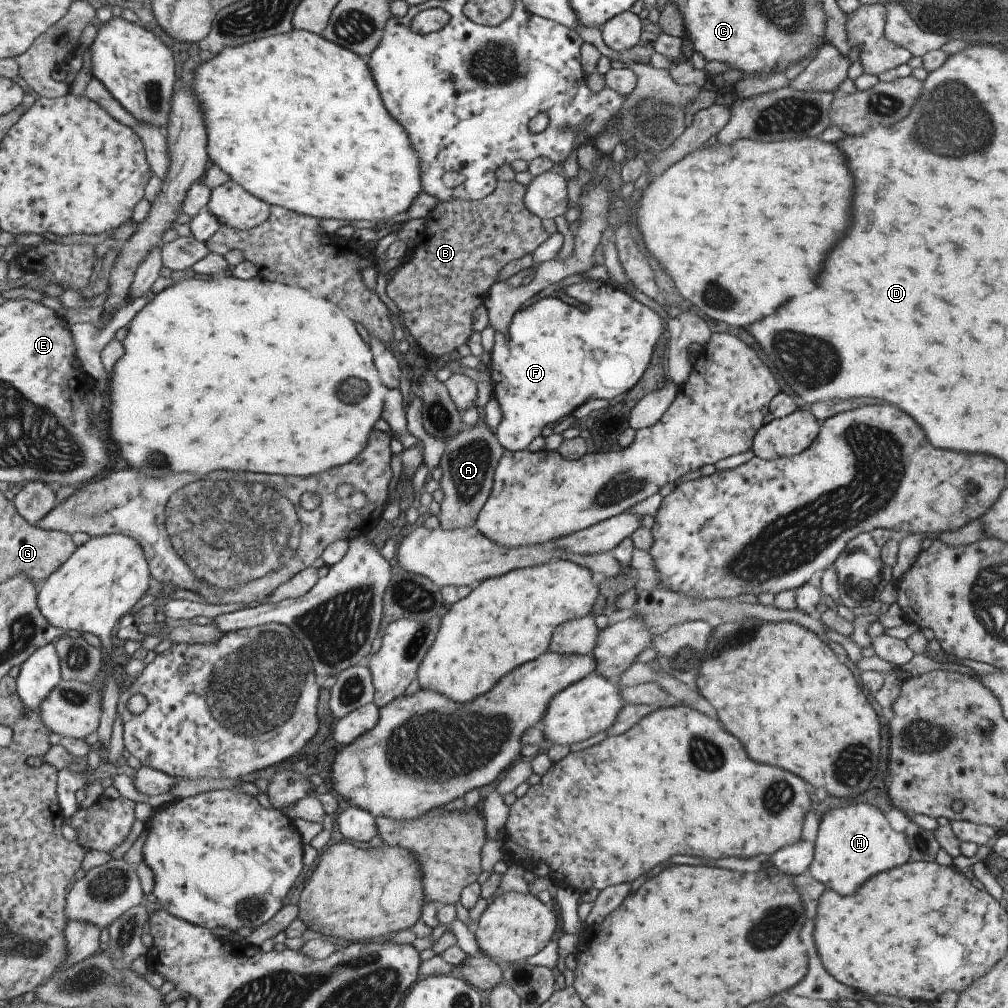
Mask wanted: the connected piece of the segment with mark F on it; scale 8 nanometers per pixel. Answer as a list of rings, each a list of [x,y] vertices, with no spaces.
[[[589,279],[583,282],[577,282],[575,284],[568,285],[563,288],[563,294],[571,300],[577,300],[581,304],[587,306],[587,310],[582,312],[579,308],[566,304],[558,297],[547,296],[544,298],[537,298],[535,302],[530,302],[529,306],[523,308],[523,310],[517,310],[513,313],[509,326],[503,332],[494,332],[494,343],[491,355],[489,355],[489,383],[492,386],[492,396],[500,406],[501,420],[495,427],[495,438],[497,442],[508,451],[520,451],[527,448],[527,444],[539,435],[541,428],[551,422],[558,422],[567,415],[570,415],[577,406],[583,404],[592,398],[605,398],[614,402],[616,396],[625,394],[629,388],[637,384],[637,380],[642,378],[641,374],[645,372],[649,360],[651,360],[652,350],[656,344],[664,336],[662,333],[666,330],[666,326],[663,325],[663,319],[653,311],[653,309],[644,306],[637,300],[633,299],[630,295],[627,295],[618,287],[614,287],[609,283],[603,283],[602,281]]]

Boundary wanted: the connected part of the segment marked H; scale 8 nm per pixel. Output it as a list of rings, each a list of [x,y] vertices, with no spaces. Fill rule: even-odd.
[[[851,804],[829,810],[819,821],[818,828],[812,842],[812,861],[806,874],[841,896],[855,892],[857,886],[873,874],[909,861],[910,848],[906,836],[903,832],[893,831],[873,806]]]

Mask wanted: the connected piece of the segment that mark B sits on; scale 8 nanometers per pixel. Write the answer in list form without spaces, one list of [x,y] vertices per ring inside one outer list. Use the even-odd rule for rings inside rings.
[[[514,180],[497,181],[494,189],[480,199],[443,201],[435,204],[424,218],[424,231],[413,248],[410,261],[389,276],[385,294],[395,303],[404,328],[411,340],[423,350],[426,359],[436,359],[467,342],[471,331],[471,312],[482,304],[489,287],[501,267],[512,260],[530,254],[549,235],[542,227],[542,219],[532,215],[522,202],[524,186]]]

